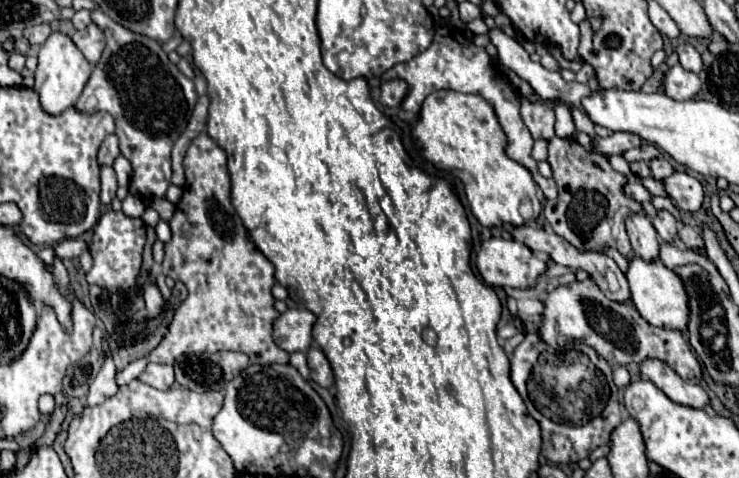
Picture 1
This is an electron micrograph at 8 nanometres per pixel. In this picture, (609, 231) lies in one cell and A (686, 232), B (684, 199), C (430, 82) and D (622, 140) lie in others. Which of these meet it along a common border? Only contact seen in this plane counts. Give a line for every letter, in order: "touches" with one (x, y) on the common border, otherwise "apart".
A: apart
B: apart
C: touches (556, 190)
D: touches (600, 155)

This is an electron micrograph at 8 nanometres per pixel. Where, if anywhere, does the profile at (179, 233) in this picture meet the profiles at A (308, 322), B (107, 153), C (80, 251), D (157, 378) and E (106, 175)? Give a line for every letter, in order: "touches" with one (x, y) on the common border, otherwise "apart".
A: touches (273, 337)
B: apart
C: apart
D: touches (160, 362)
E: apart

